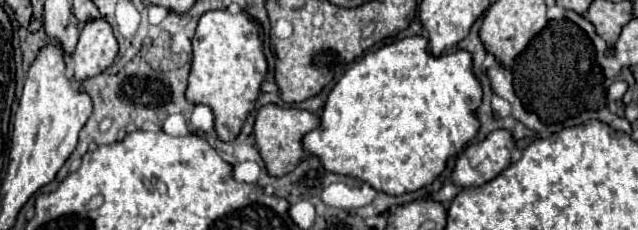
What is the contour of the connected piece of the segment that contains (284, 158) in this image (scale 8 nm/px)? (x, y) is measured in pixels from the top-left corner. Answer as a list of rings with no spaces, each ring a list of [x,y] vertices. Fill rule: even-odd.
[[[266,104],[258,110],[256,122],[254,122],[254,140],[256,148],[266,164],[266,172],[270,176],[284,176],[292,172],[298,162],[304,158],[302,152],[302,136],[314,128],[318,128],[318,116],[308,110],[298,108],[282,108],[276,104]]]

